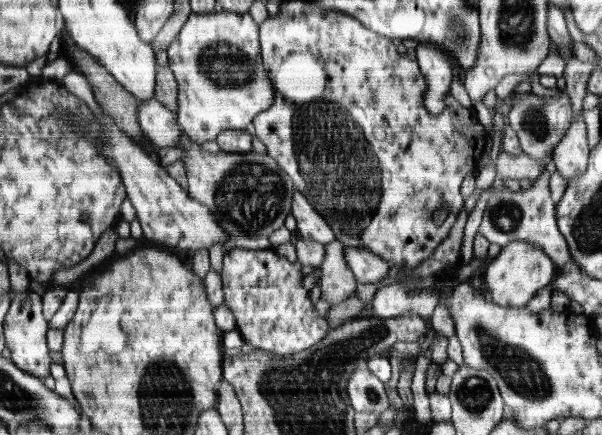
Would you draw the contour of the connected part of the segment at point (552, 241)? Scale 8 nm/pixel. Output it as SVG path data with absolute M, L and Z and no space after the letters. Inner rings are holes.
M545 158L543 161L543 173L537 177L535 184L529 188L523 188L519 192L504 188L495 189L495 192L489 198L489 205L483 214L483 221L477 232L480 232L490 243L499 244L504 247L513 242L513 240L525 240L549 256L555 263L555 266L564 266L567 269L577 269L573 256L569 252L567 241L558 229L556 222L556 205L552 202L549 188L550 175L545 166L551 158Z

